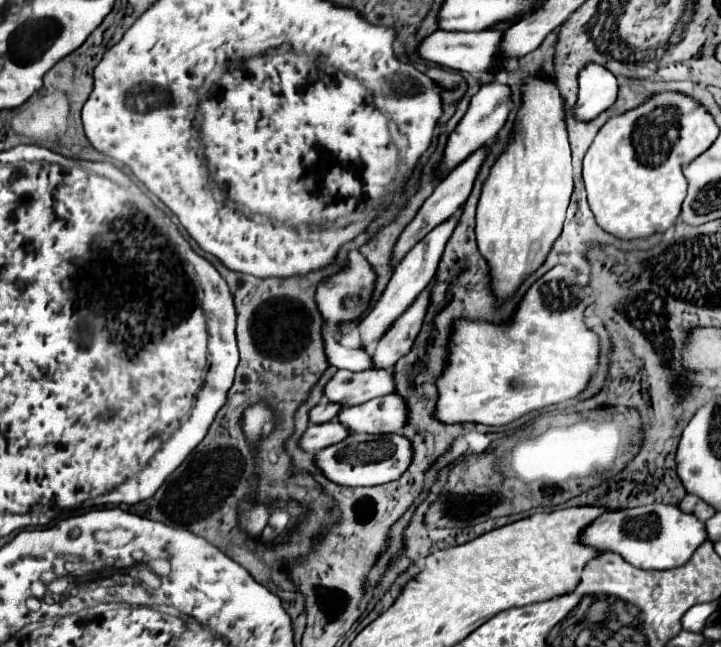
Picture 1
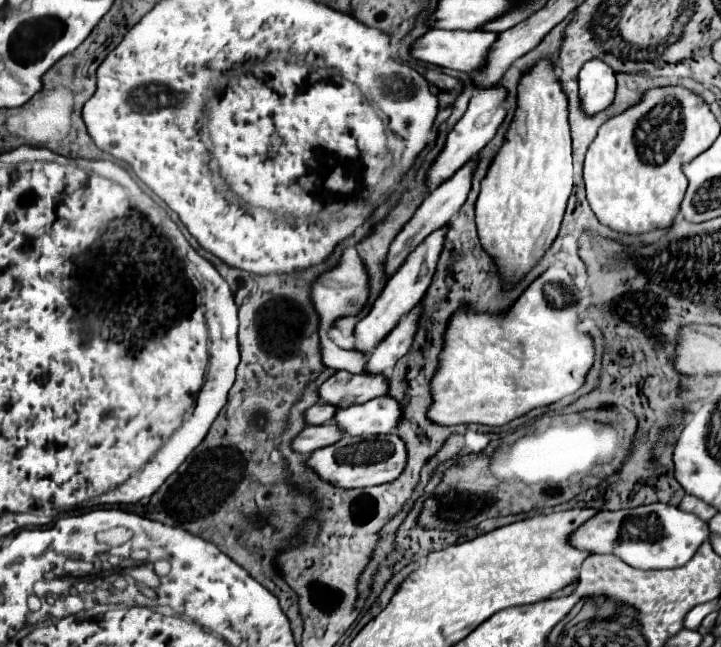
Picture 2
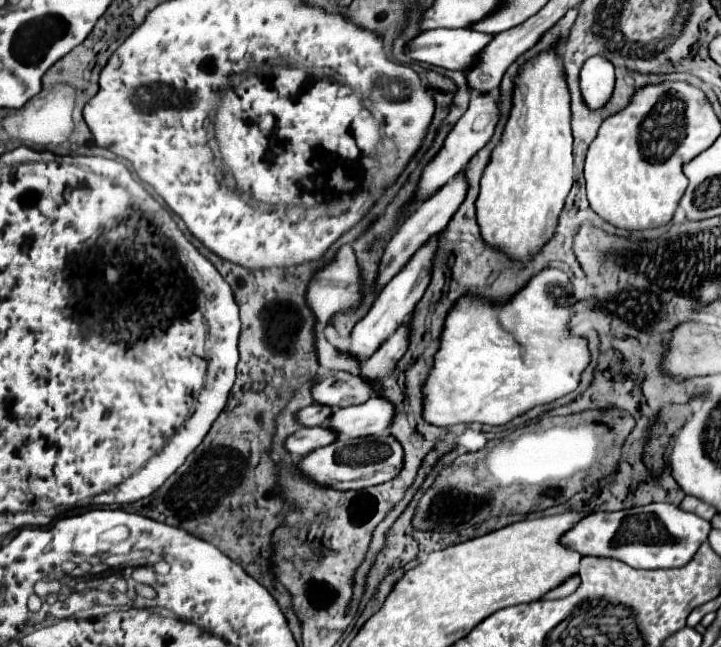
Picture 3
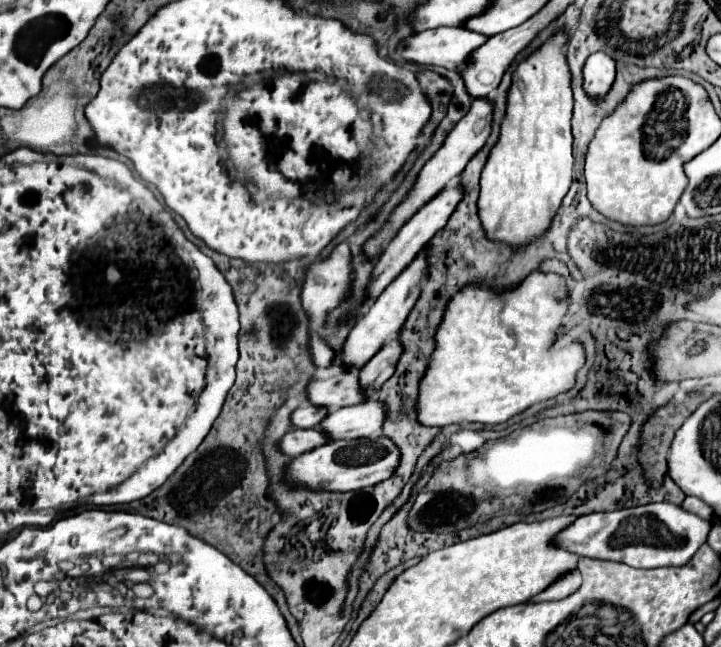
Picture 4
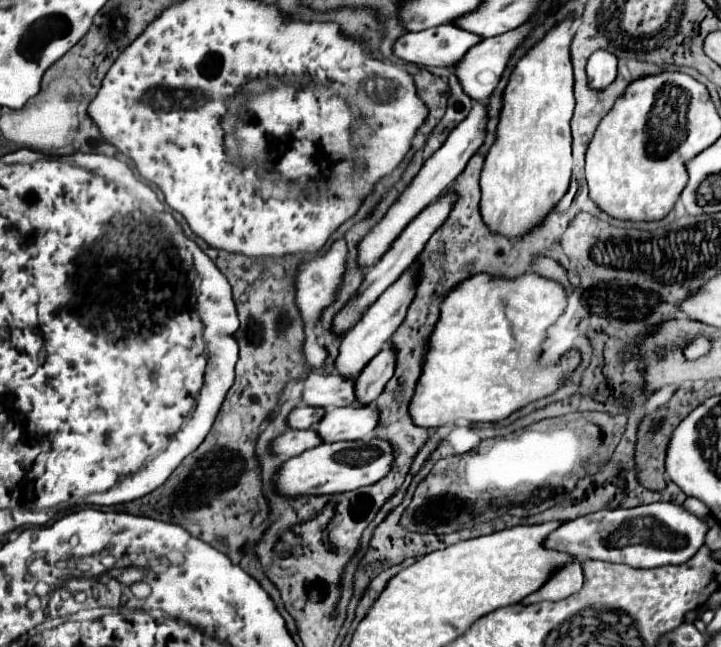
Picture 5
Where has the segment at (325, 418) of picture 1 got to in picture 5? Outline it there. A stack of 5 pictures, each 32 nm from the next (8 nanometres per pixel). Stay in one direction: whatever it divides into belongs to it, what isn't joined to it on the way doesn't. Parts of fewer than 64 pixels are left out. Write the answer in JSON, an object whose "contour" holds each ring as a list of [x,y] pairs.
{"contour":[[[298,406],[290,412],[288,424],[290,428],[296,428],[296,430],[308,430],[308,428],[314,428],[320,422],[320,418],[324,418],[324,414],[326,414],[324,408]]]}

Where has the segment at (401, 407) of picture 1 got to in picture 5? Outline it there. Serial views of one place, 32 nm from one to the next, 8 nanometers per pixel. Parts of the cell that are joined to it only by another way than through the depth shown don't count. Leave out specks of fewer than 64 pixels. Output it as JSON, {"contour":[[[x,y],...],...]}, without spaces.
{"contour":[[[374,404],[348,406],[328,410],[318,422],[316,432],[324,442],[370,440],[376,436],[376,424],[380,424],[380,412],[376,412]]]}

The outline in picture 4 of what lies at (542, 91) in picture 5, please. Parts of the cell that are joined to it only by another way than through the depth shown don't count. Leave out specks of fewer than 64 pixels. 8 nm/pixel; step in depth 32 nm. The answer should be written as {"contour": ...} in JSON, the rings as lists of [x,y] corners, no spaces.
{"contour":[[[564,32],[552,36],[542,48],[532,56],[522,60],[512,74],[512,86],[508,92],[508,110],[502,122],[500,140],[492,148],[488,162],[480,178],[480,198],[478,198],[478,216],[488,240],[500,240],[512,244],[512,248],[524,248],[532,240],[540,240],[548,232],[556,210],[572,186],[572,90],[570,90],[570,70],[562,54],[562,46],[568,42]]]}

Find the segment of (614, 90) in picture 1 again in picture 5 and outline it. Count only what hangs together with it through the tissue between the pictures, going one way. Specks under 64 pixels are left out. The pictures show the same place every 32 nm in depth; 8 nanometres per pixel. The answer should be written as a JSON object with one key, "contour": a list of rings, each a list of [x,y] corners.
{"contour":[[[596,50],[586,64],[586,76],[588,76],[588,88],[602,92],[612,84],[616,78],[616,56],[606,50]]]}

